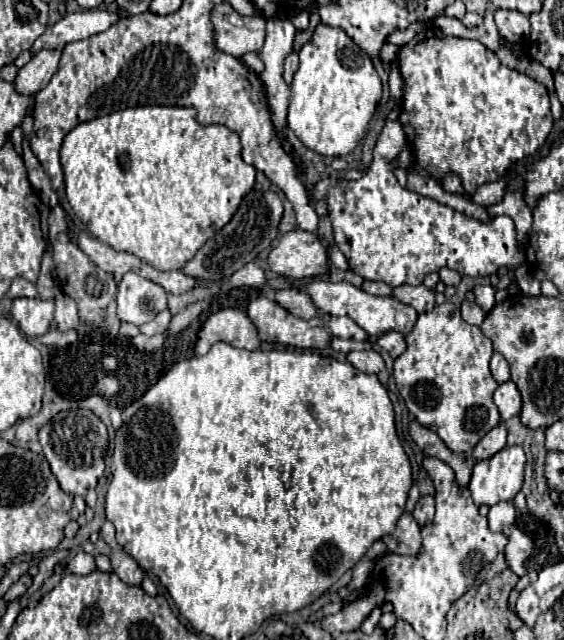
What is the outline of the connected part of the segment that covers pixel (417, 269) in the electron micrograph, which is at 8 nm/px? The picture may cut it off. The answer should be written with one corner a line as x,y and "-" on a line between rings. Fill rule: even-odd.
387,121
385,123
385,127
379,135
375,153
373,153
373,163
367,171
367,175
363,175
357,181
347,181
341,177
325,177
325,179
321,179
309,187
309,197
315,203
325,199
327,209
329,209
329,219
333,223
335,245
343,251
351,269
357,275
361,275
363,279
383,281
391,287
399,287
403,283
421,285
425,275
439,271
443,267
455,269
461,275
483,277
483,275
495,273
499,267
515,269
525,261
525,255
517,249
515,225
513,225
511,217
499,215
489,223
479,223
477,219
471,219
459,211
453,211
451,207
441,205
431,197
423,197
415,191
403,189
393,175
393,165
391,165
391,159
395,155
393,145
403,145
403,147
407,145
405,133
403,133
399,121

